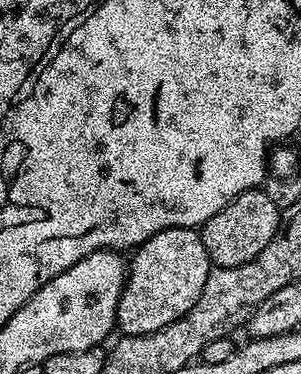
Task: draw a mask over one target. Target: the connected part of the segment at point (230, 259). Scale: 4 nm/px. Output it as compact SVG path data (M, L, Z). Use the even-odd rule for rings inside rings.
M257 188L236 195L232 203L216 211L216 215L212 215L212 219L208 219L205 225L201 226L200 232L210 256L211 266L240 267L256 259L256 255L260 255L260 251L264 251L264 247L268 247L271 239L278 234L279 228L280 211L276 203L268 199L265 191Z

